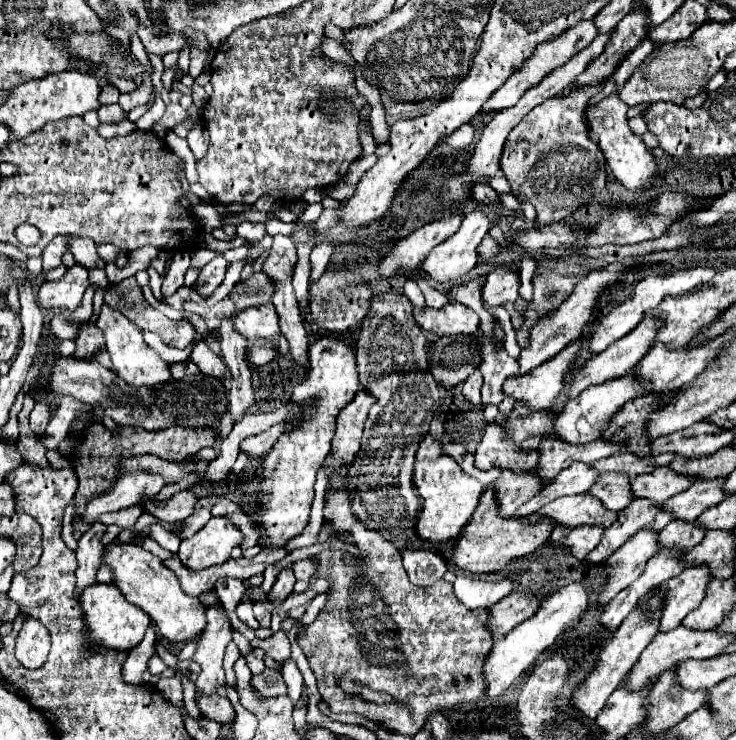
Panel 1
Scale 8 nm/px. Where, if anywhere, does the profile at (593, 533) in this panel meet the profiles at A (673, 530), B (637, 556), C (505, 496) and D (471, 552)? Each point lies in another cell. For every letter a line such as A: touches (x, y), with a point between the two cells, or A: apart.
A: apart
B: apart
C: apart
D: touches (550, 533)

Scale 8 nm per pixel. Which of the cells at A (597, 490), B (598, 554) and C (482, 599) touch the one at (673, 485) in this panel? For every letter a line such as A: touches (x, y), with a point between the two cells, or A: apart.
A: touches (630, 489)
B: touches (649, 501)
C: apart

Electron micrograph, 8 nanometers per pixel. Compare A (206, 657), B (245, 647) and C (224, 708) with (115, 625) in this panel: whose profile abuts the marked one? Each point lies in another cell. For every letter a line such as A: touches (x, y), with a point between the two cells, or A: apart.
A: apart
B: apart
C: apart

